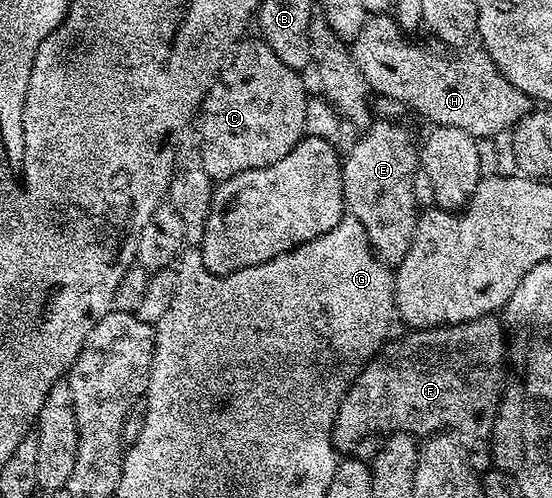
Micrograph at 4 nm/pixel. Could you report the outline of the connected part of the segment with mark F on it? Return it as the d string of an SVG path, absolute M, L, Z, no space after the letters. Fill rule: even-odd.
M488 316L469 320L461 324L452 326L434 326L432 330L411 330L404 338L388 341L383 349L371 359L371 362L353 380L353 384L347 389L347 394L341 400L339 411L335 417L335 423L331 429L331 442L335 445L336 451L353 452L361 440L370 434L389 435L389 434L413 434L416 439L423 440L433 434L450 432L459 439L463 449L467 451L467 459L476 474L482 476L492 469L493 455L491 453L491 433L495 430L495 417L499 414L499 404L503 401L505 387L508 385L507 368L509 372L509 334L505 329L504 323L498 317Z

